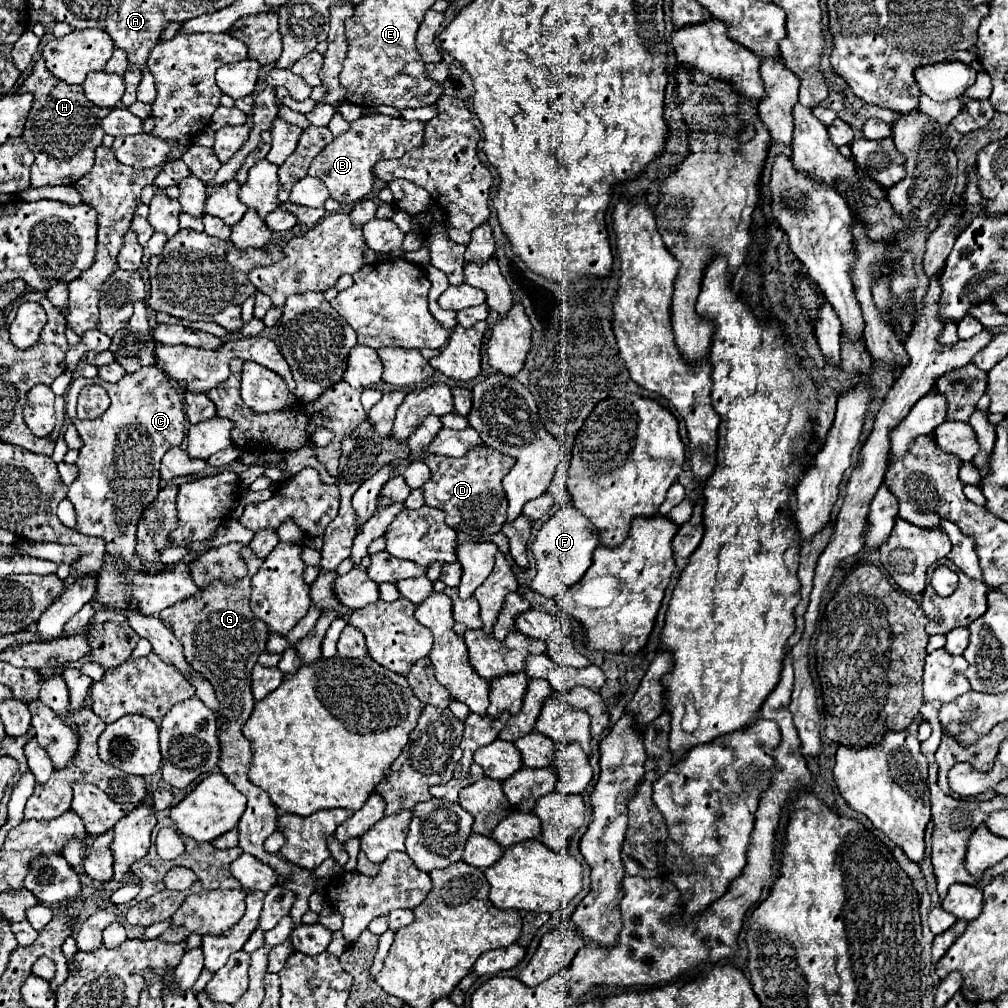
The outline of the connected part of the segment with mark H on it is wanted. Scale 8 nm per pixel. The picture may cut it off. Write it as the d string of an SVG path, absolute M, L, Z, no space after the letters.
M40 56L30 76L20 84L18 92L32 92L34 104L26 120L24 142L34 152L36 160L32 164L32 186L52 186L52 184L74 184L94 166L94 150L102 144L102 120L108 116L108 108L98 108L86 100L82 86L70 86L56 80L44 66Z

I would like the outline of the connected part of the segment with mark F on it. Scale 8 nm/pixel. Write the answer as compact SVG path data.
M572 504L564 506L536 534L532 554L536 558L538 572L536 572L530 588L544 598L558 598L572 584L576 584L584 576L584 572L590 568L592 552L598 544L600 544L600 538L598 538L596 528L592 528L592 522L588 518L580 516L580 512Z

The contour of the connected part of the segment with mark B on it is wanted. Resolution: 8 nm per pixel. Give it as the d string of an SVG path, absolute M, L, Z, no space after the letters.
M362 116L352 122L352 130L334 138L330 146L326 146L310 164L310 176L320 178L330 196L340 204L354 204L370 194L374 184L374 164L386 158L402 158L406 152L422 146L424 142L424 124L408 122L404 118L392 116Z

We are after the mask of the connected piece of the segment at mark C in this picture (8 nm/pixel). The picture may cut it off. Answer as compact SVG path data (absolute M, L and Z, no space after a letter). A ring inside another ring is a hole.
M146 366L146 368L136 370L134 374L124 374L122 380L116 384L104 382L100 376L76 378L68 388L66 412L72 420L72 424L76 426L80 438L84 440L84 448L80 450L80 458L76 462L76 466L80 468L80 474L68 490L68 500L74 504L76 516L78 516L76 530L86 536L102 538L106 542L106 550L110 552L112 560L122 560L120 564L130 564L130 560L134 558L136 524L140 520L140 514L158 496L158 490L160 490L160 478L158 478L160 460L168 448L180 446L182 438L184 438L186 416L184 416L180 396L160 368ZM86 384L100 384L110 394L110 400L112 400L110 408L96 420L78 420L76 412L72 410L74 408L74 390L84 388Z

